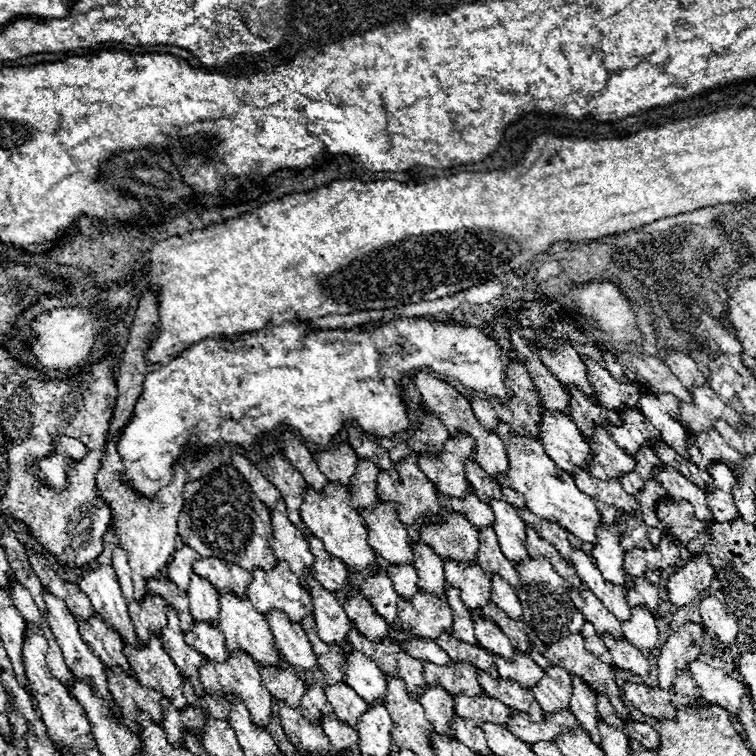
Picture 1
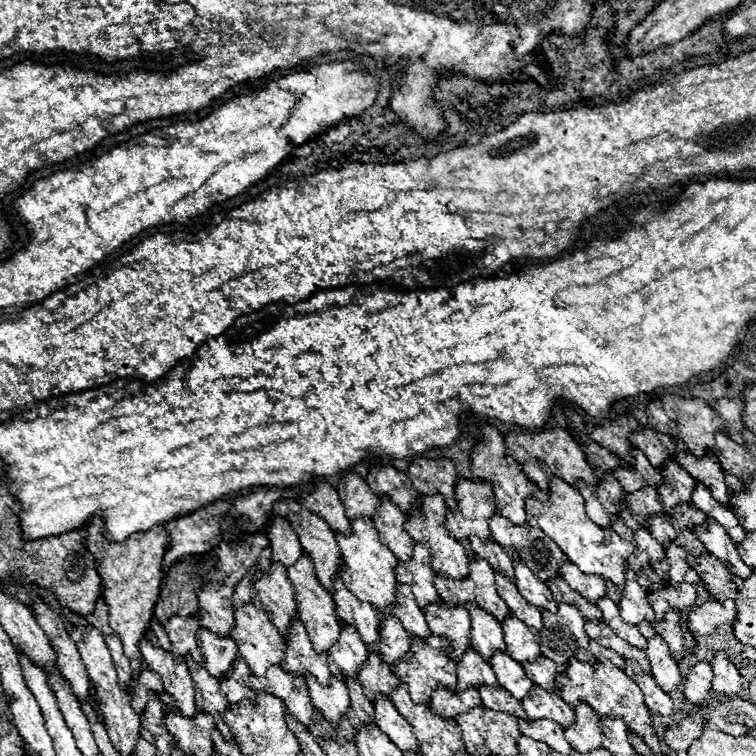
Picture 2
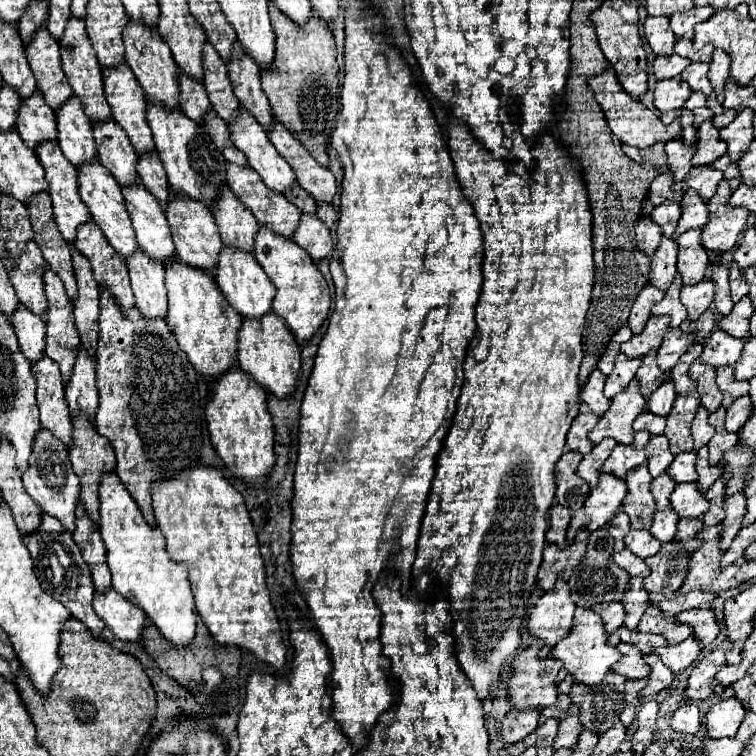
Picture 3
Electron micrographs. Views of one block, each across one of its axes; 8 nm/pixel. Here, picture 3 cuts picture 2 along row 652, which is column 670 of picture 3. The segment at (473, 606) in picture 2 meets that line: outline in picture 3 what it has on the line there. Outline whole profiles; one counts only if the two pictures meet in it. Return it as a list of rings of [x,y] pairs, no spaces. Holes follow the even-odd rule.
[[[660,474],[658,478],[654,478],[654,480],[650,482],[650,492],[652,492],[652,496],[654,496],[656,510],[664,510],[664,508],[670,506],[670,504],[668,504],[668,496],[672,494],[674,486],[676,486],[676,482],[674,482],[668,474]]]

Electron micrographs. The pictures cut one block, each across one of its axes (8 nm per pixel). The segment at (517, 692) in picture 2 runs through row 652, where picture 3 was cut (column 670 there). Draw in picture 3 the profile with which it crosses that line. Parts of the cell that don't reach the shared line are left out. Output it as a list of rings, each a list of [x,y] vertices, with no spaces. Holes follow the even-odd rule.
[[[694,482],[690,484],[676,484],[674,492],[670,494],[670,506],[680,518],[700,518],[710,502],[706,502],[704,492],[696,488]]]

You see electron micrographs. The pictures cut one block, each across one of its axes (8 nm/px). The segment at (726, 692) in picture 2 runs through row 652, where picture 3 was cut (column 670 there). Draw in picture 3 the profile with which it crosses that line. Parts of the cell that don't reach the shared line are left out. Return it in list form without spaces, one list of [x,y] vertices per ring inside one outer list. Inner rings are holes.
[[[694,704],[680,706],[670,716],[670,726],[672,726],[672,730],[682,732],[682,734],[696,734],[700,730],[700,712],[698,712],[698,706],[694,706]]]

